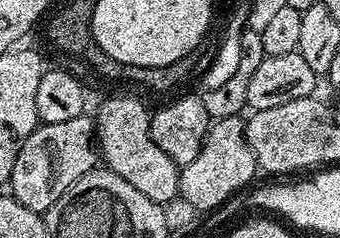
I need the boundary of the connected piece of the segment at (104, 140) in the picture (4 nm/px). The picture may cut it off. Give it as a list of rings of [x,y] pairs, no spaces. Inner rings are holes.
[[[114,96],[98,108],[96,115],[96,148],[104,159],[105,167],[110,168],[124,182],[136,186],[144,198],[166,206],[169,200],[180,196],[180,166],[152,142],[150,133],[151,113],[134,96]]]

